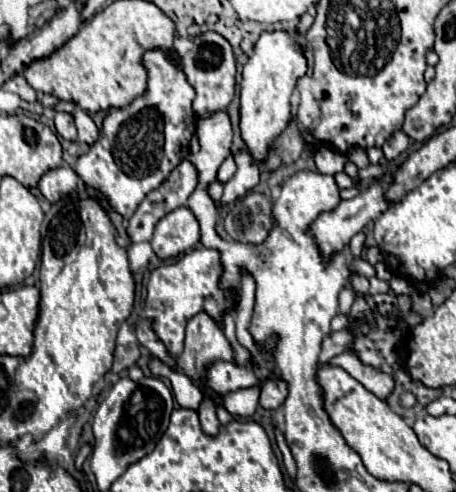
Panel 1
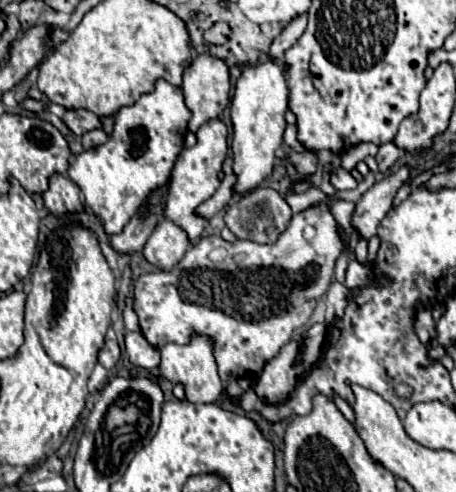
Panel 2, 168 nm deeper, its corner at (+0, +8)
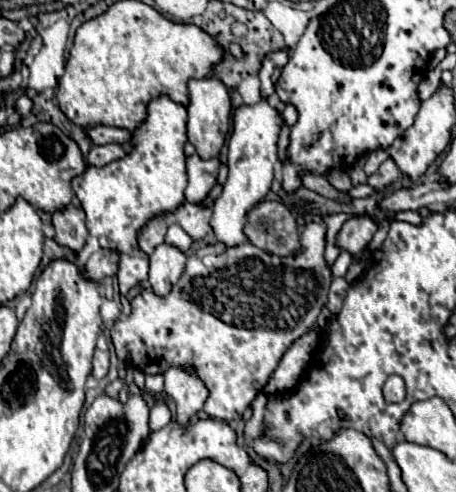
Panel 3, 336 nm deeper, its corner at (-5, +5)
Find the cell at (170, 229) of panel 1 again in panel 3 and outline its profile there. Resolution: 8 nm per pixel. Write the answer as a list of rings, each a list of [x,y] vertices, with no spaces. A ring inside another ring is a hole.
[[[161,243],[149,255],[151,269],[149,269],[149,283],[157,295],[167,295],[171,287],[177,283],[185,269],[185,253],[175,245]]]

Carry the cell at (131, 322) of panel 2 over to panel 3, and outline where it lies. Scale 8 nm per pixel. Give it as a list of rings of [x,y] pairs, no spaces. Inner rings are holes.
[[[169,95],[155,97],[147,105],[145,121],[131,133],[131,151],[123,159],[111,161],[111,163],[107,163],[103,167],[87,165],[85,173],[73,177],[73,191],[75,191],[83,211],[87,213],[87,229],[89,229],[89,233],[99,239],[101,247],[115,249],[121,255],[117,279],[119,279],[119,287],[121,287],[121,312],[123,315],[129,315],[132,308],[125,293],[133,285],[137,285],[143,279],[147,279],[147,273],[149,273],[147,253],[143,253],[137,247],[137,231],[139,231],[139,227],[143,227],[143,223],[147,223],[147,219],[151,219],[151,215],[161,215],[163,211],[175,211],[175,207],[179,207],[179,203],[185,201],[185,195],[183,195],[183,191],[187,187],[185,153],[183,153],[183,145],[187,143],[185,125],[187,125],[187,109],[181,103],[175,103]]]

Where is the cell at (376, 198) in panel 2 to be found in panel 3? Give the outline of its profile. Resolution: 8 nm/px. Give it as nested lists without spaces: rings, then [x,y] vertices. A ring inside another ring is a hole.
[[[367,213],[355,215],[349,221],[345,221],[345,225],[341,227],[337,235],[337,245],[349,251],[351,255],[359,255],[365,251],[365,247],[373,239],[373,233],[377,231],[377,227],[379,227],[377,221]]]

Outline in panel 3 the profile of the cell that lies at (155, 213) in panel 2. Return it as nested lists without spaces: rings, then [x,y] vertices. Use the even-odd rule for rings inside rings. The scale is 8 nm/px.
[[[101,249],[91,255],[85,263],[85,275],[99,281],[105,275],[115,275],[119,271],[119,253],[111,249]]]

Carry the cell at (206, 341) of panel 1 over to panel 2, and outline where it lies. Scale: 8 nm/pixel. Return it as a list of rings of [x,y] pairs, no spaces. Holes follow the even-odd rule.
[[[194,336],[190,344],[178,346],[178,344],[166,344],[160,350],[160,372],[166,380],[172,384],[182,384],[184,394],[188,402],[200,402],[200,404],[210,404],[220,400],[222,392],[222,382],[216,372],[216,360],[212,354],[212,342],[206,336]]]

